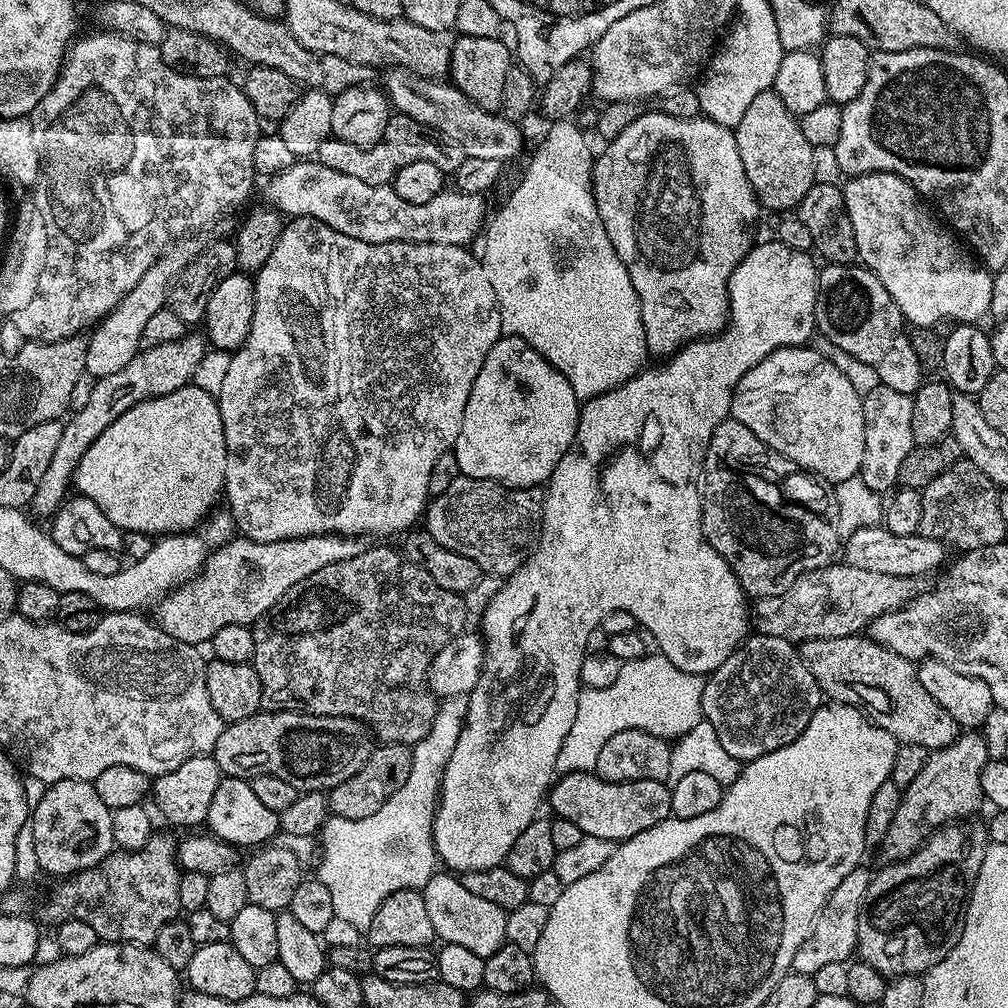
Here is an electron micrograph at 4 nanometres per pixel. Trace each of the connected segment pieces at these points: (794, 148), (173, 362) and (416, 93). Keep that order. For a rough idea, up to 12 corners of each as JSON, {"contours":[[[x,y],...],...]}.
{"contours":[[[775,90],[734,131],[761,209],[791,213],[816,152]],[[192,330],[137,352],[67,417],[30,505],[51,518],[102,430],[195,381],[210,351]],[[389,67],[397,113],[468,158],[504,164],[521,125],[482,110],[456,85]]]}

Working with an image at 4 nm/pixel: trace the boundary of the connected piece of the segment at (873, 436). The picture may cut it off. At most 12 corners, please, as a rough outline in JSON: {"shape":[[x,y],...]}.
{"shape":[[863,397],[859,476],[888,494],[912,449],[912,397]]}

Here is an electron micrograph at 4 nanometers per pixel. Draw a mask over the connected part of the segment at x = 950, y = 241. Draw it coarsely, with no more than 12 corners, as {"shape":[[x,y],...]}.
{"shape":[[845,179],[859,263],[909,325],[980,322],[993,273],[910,181]]}

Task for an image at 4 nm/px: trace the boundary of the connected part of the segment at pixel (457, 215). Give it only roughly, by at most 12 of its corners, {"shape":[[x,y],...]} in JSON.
{"shape":[[301,159],[265,201],[371,244],[468,246],[489,215],[478,193],[414,206],[387,184]]}

